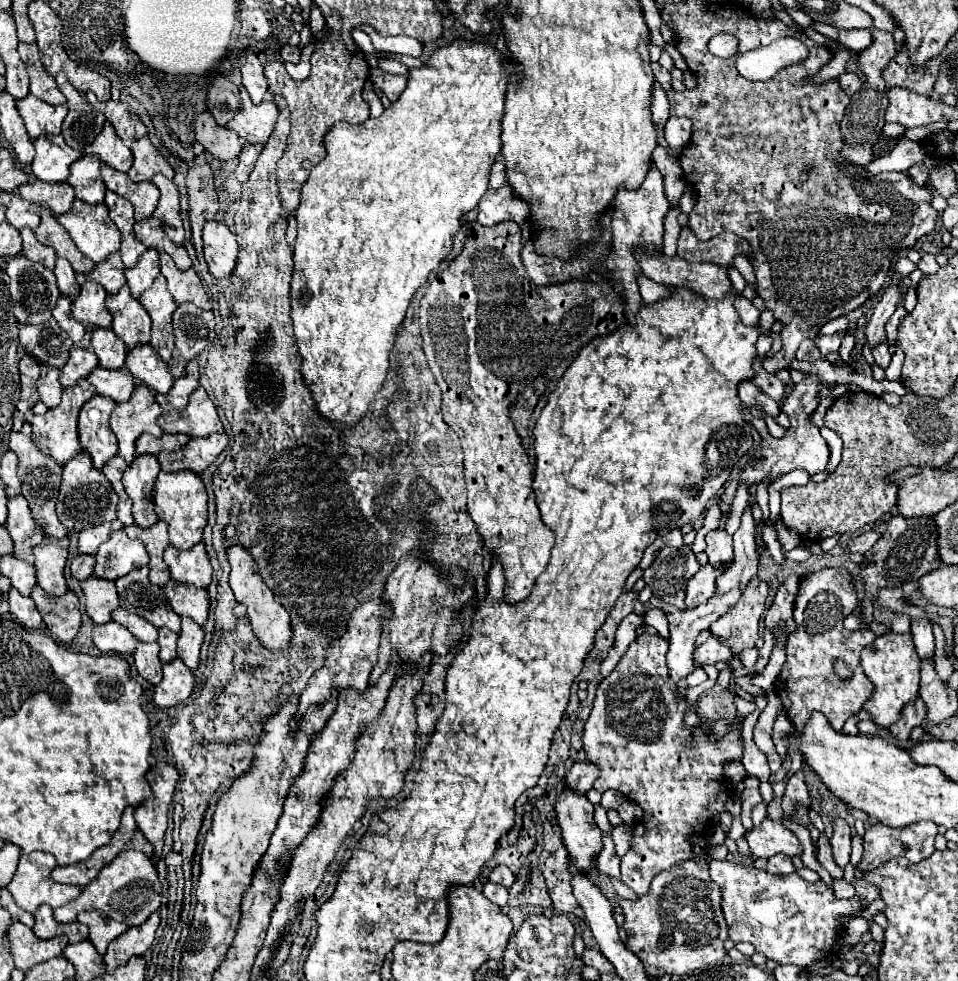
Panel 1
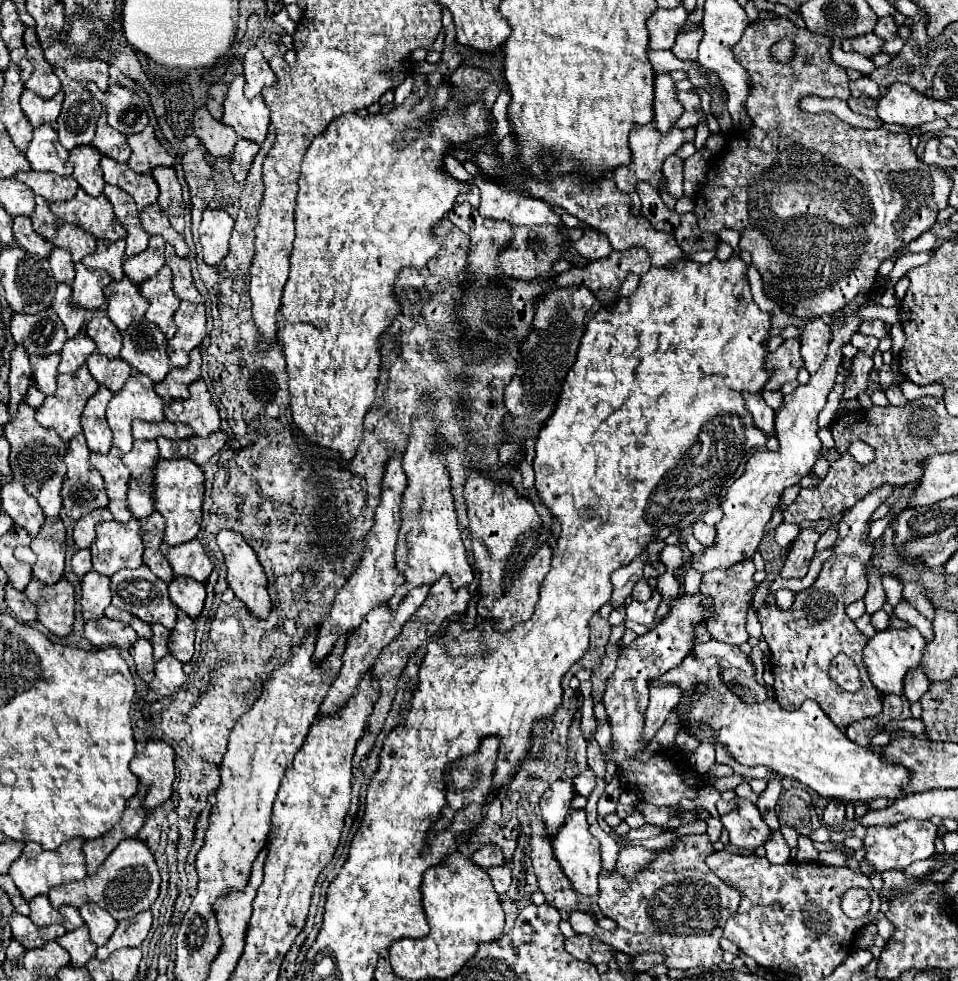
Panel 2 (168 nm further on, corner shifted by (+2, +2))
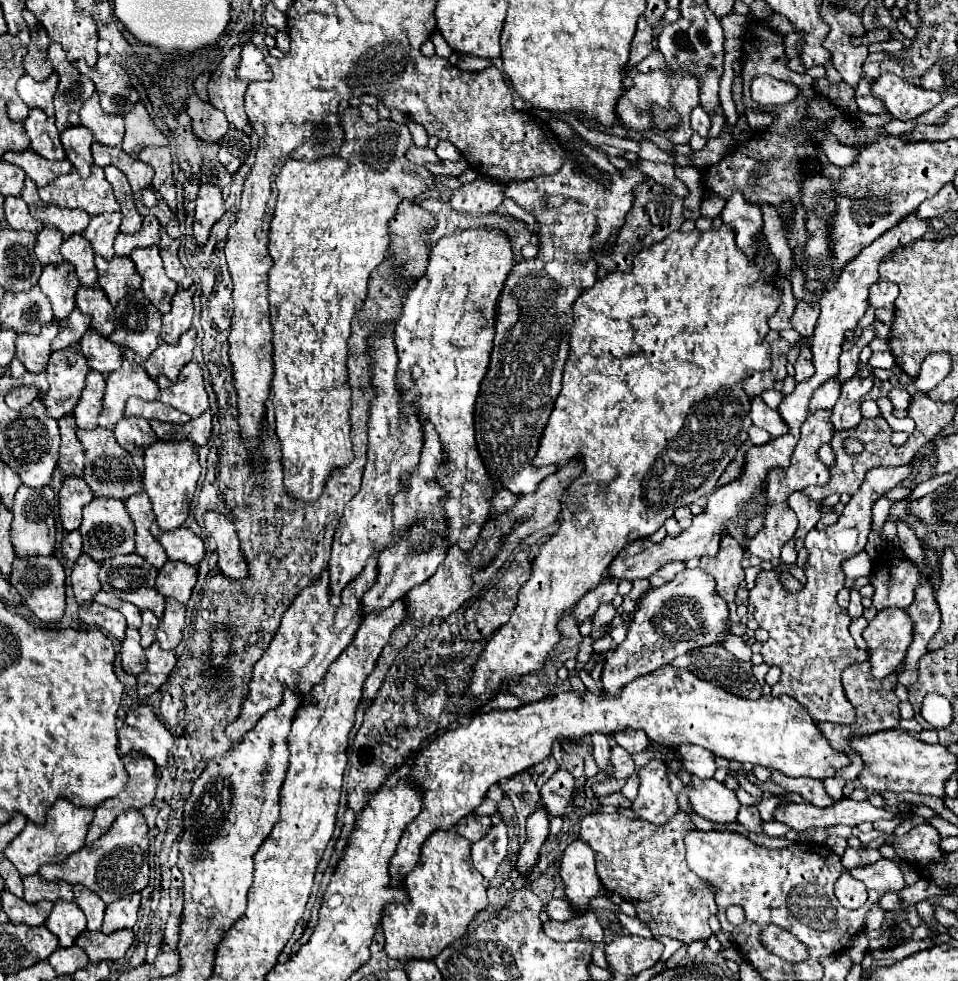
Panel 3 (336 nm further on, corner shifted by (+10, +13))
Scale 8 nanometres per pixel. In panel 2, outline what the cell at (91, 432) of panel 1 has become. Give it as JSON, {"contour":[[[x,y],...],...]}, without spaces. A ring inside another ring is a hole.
{"contour":[[[100,386],[96,394],[86,402],[86,408],[82,412],[82,430],[92,452],[106,452],[112,446],[112,432],[104,416],[112,396],[114,394],[106,386]]]}

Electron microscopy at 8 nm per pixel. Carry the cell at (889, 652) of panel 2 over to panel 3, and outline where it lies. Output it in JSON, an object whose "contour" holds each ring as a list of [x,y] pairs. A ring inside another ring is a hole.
{"contour":[[[884,609],[868,623],[862,637],[868,645],[872,675],[884,679],[896,671],[912,643],[912,619],[904,609]]]}

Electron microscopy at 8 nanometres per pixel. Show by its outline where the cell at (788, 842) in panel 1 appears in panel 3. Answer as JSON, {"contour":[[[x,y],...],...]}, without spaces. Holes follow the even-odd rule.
{"contour":[[[694,777],[694,787],[686,787],[686,795],[690,797],[692,809],[704,817],[710,819],[716,825],[730,825],[736,823],[740,801],[736,797],[736,791],[728,789],[724,783],[716,779],[698,779]]]}

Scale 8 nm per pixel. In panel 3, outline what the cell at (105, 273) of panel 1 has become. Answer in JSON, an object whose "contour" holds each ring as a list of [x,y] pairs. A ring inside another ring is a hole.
{"contour":[[[104,213],[104,215],[96,215],[92,217],[90,225],[82,231],[84,239],[92,245],[94,253],[104,257],[104,259],[112,259],[114,257],[114,239],[120,233],[120,213]]]}

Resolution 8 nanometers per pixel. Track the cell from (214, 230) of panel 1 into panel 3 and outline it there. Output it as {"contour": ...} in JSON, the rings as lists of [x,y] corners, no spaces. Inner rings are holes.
{"contour":[[[204,183],[198,191],[196,199],[196,215],[194,215],[194,239],[196,245],[204,245],[210,237],[212,225],[224,215],[224,199],[220,189],[214,183]]]}

